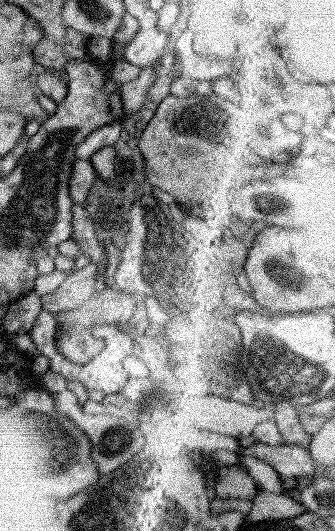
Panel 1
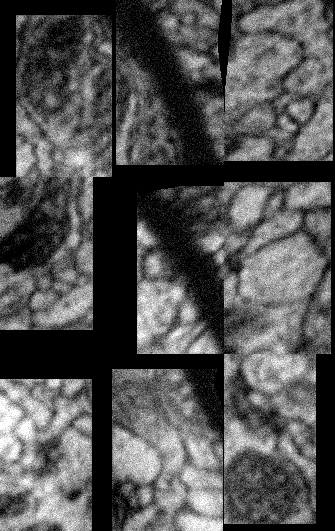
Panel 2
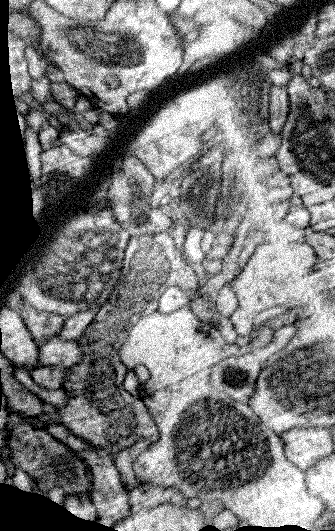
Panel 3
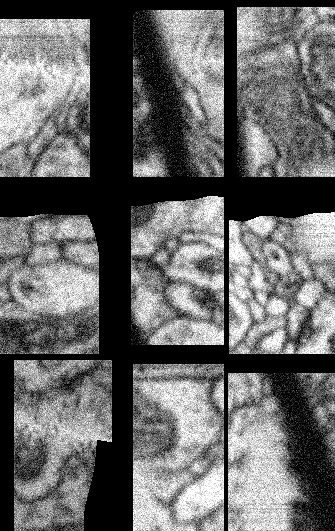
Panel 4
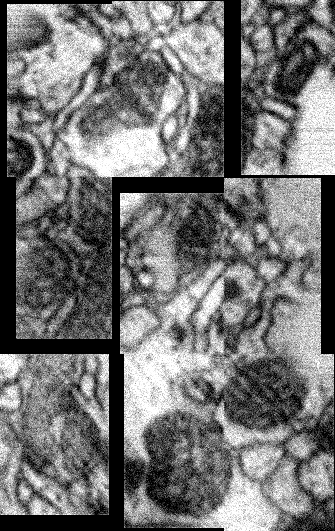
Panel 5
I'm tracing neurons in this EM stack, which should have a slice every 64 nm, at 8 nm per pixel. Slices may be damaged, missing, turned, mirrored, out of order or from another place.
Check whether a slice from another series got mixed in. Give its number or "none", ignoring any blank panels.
none

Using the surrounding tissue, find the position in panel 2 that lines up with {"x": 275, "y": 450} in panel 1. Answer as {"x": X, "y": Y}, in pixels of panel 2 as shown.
{"x": 187, "y": 492}

